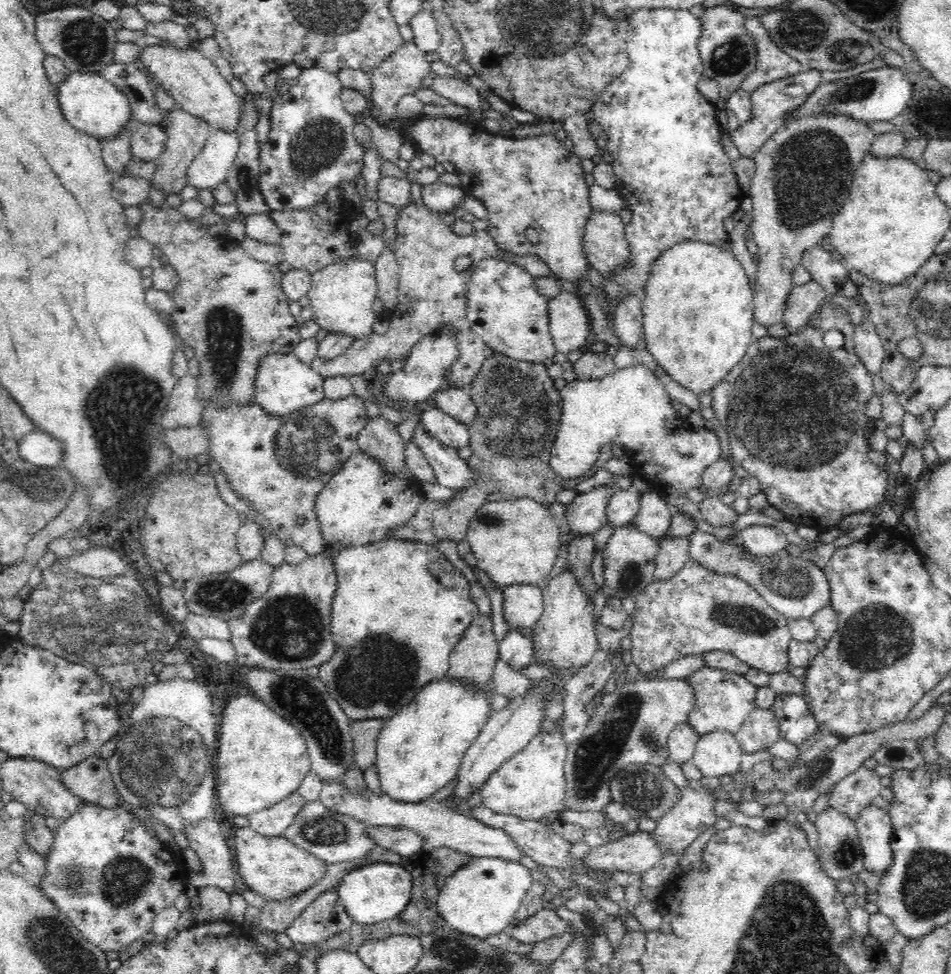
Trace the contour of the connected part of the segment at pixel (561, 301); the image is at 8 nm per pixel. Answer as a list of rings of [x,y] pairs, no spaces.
[[[562,291],[547,303],[551,337],[557,352],[567,355],[582,349],[591,329],[584,302],[572,292]]]

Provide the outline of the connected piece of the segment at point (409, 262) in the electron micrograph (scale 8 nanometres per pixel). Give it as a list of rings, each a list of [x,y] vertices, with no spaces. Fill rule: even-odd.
[[[422,200],[410,203],[400,212],[396,224],[395,255],[399,264],[398,303],[390,310],[389,329],[382,334],[372,333],[370,336],[355,340],[344,354],[334,360],[312,360],[312,367],[324,378],[333,376],[366,375],[371,376],[382,358],[386,362],[406,360],[412,348],[424,338],[436,334],[440,328],[449,328],[457,342],[458,354],[454,362],[444,371],[443,384],[452,388],[469,390],[481,372],[486,360],[498,354],[486,345],[468,322],[469,283],[472,272],[455,269],[454,261],[460,256],[472,256],[475,268],[486,258],[498,259],[504,254],[499,250],[494,239],[487,230],[475,230],[470,236],[460,236],[453,228],[442,221],[441,214],[434,213],[426,207]]]

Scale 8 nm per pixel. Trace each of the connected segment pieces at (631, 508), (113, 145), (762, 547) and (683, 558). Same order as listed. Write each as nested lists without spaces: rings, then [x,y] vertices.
[[[632,487],[628,490],[616,489],[607,500],[606,521],[612,530],[631,524],[639,509],[640,492]]]
[[[130,126],[118,138],[100,140],[106,168],[115,177],[124,176],[128,166],[137,159],[132,153]]]
[[[750,525],[739,534],[746,548],[754,556],[769,557],[788,546],[788,537],[782,530],[769,525]]]
[[[689,537],[666,538],[660,542],[655,558],[653,580],[670,580],[688,562]]]

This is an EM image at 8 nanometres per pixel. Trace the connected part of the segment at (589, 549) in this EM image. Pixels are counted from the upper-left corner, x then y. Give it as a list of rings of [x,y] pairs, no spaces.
[[[574,536],[568,548],[567,568],[582,587],[583,593],[589,598],[594,606],[592,598],[598,594],[598,584],[592,574],[592,560],[596,547],[592,536]]]

